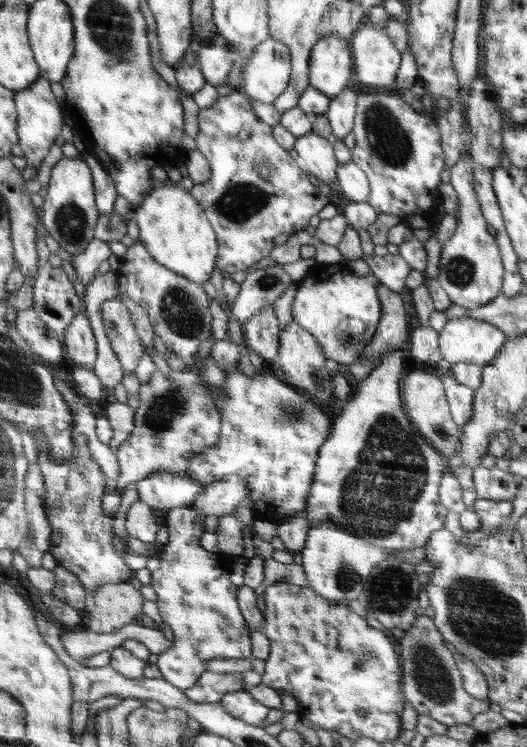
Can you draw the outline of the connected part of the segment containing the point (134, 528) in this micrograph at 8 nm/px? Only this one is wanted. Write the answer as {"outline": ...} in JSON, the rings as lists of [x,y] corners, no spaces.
{"outline":[[[140,501],[134,502],[127,513],[127,534],[138,538],[141,542],[155,542],[156,532],[161,528],[156,521],[154,510]]]}

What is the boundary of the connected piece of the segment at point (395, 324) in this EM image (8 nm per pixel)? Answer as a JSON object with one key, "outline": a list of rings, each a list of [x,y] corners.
{"outline":[[[378,282],[376,294],[381,304],[381,317],[376,332],[360,354],[358,362],[341,369],[342,373],[356,383],[366,379],[380,365],[382,356],[396,351],[410,336],[407,313],[399,293]]]}

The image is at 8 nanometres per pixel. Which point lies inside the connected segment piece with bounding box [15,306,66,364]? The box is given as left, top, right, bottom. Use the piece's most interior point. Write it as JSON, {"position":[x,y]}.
{"position":[44,344]}

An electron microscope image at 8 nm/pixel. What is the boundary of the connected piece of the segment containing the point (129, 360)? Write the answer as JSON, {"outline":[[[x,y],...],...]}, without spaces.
{"outline":[[[115,297],[107,299],[101,308],[101,317],[106,334],[110,339],[114,354],[118,357],[124,376],[136,374],[140,357],[146,353],[142,338],[134,328],[127,305]]]}

